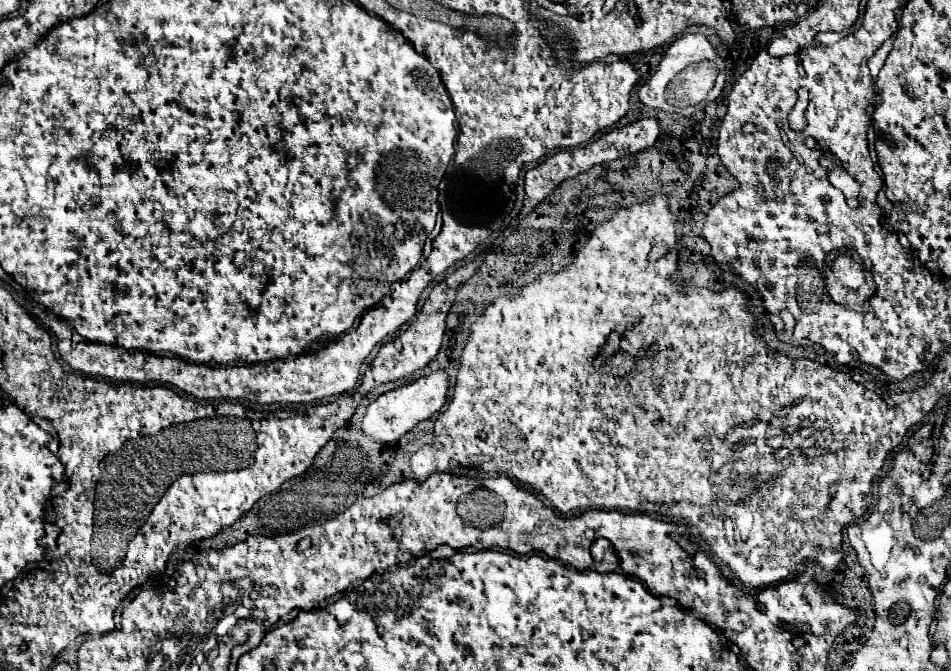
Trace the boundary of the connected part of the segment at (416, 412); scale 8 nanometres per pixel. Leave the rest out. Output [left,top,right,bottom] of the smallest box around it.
[363,371,447,443]

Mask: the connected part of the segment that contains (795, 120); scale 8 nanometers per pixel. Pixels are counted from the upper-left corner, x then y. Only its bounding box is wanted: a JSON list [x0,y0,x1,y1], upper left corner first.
[787,87,809,131]

